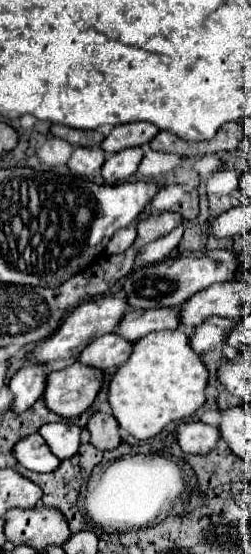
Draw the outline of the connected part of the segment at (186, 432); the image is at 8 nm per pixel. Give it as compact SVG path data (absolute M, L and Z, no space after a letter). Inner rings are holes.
M185 420L179 424L177 438L185 454L209 454L221 440L221 430L199 420Z

